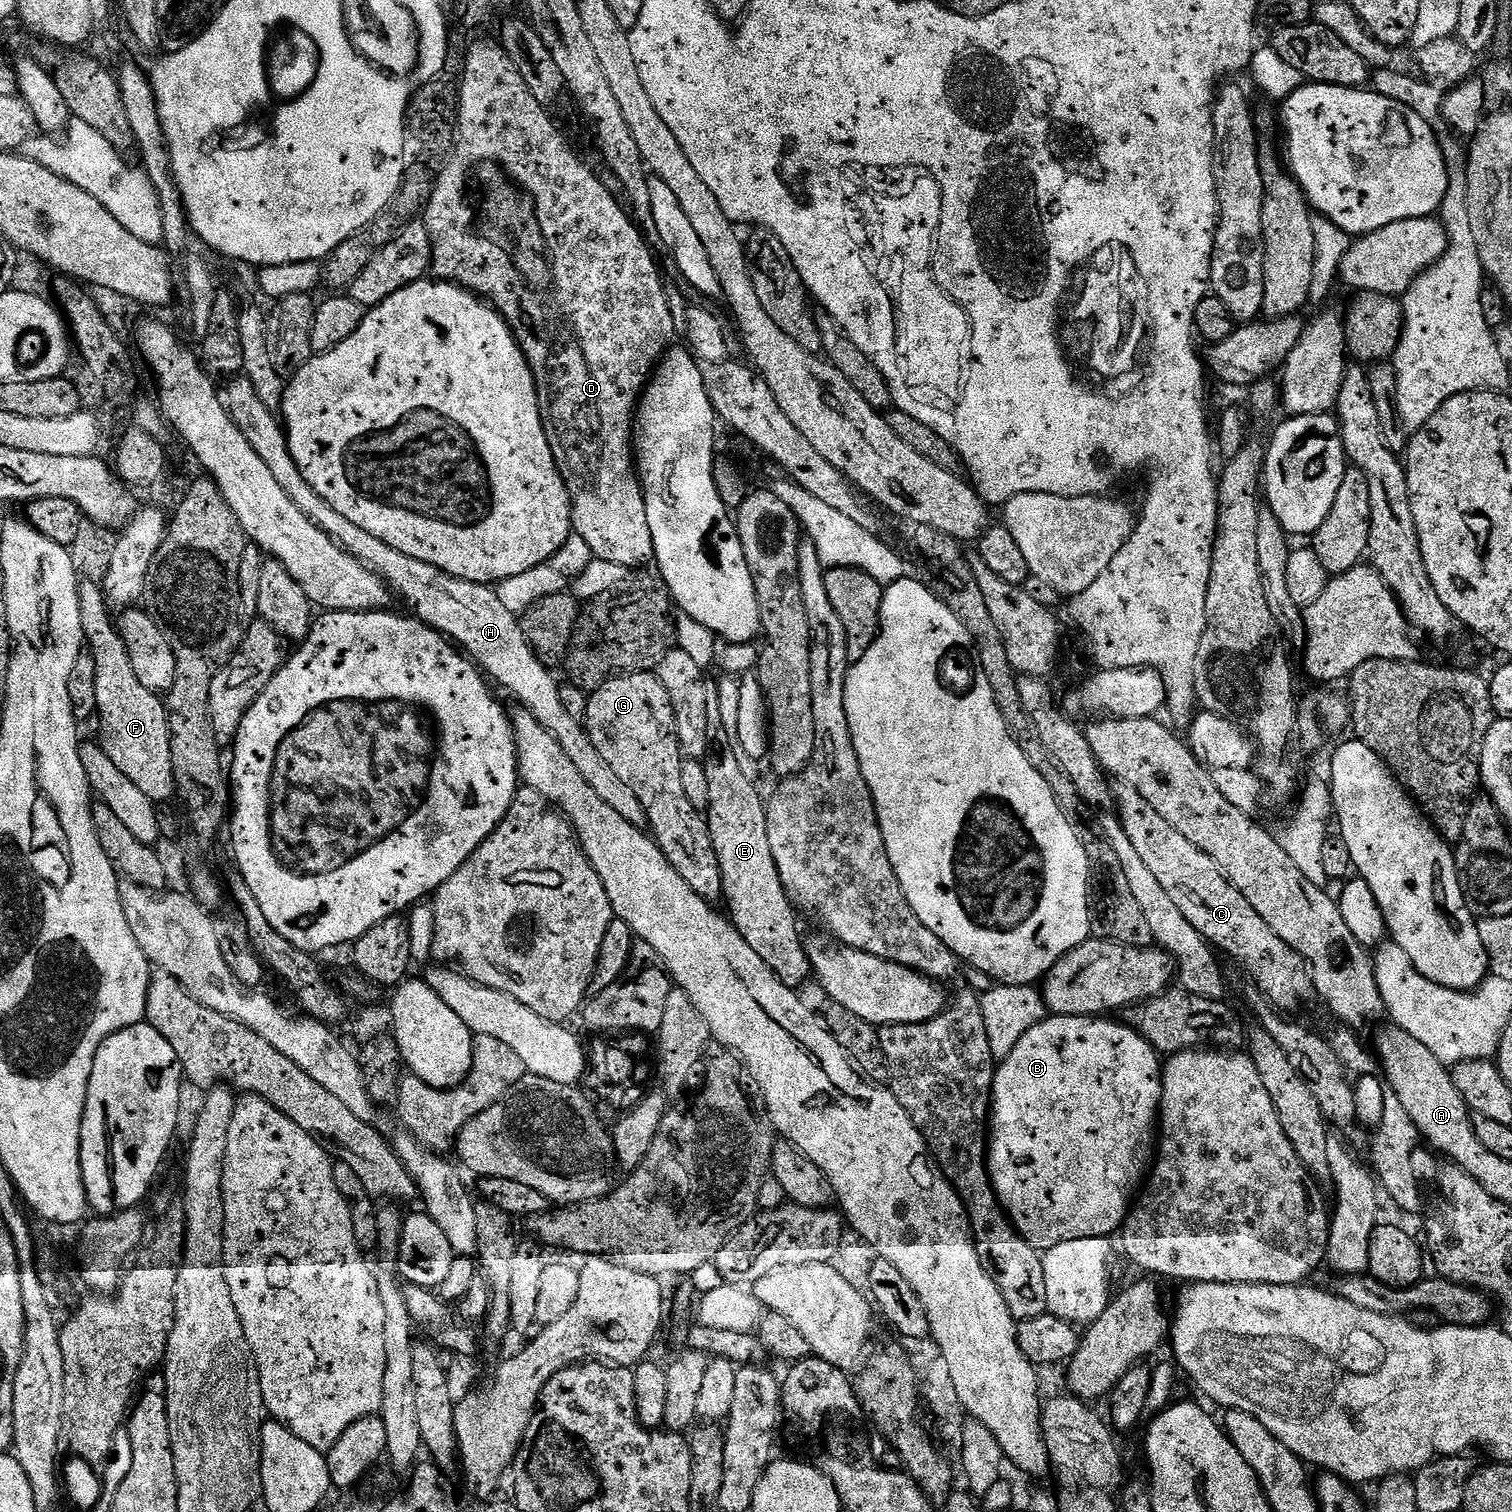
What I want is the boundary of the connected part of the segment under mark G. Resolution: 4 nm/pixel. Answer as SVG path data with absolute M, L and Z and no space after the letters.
M639 672L606 681L589 695L582 723L590 742L594 742L594 750L602 754L602 762L634 790L650 835L662 854L666 854L670 866L682 874L683 881L694 894L709 902L719 901L724 894L722 870L714 852L708 821L690 806L682 786L684 760L676 737L674 710L659 675Z

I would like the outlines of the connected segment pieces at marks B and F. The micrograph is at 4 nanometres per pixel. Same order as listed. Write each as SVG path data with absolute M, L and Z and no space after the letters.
M1049 1015L1041 1024L1035 1024L1033 1028L1026 1030L1026 1034L1022 1034L1018 1046L1014 1046L1014 1050L1010 1050L1010 1054L999 1061L996 1070L992 1083L988 1173L992 1176L992 1185L1000 1200L1000 1207L1012 1221L1016 1233L1038 1250L1053 1248L1058 1246L1058 1242L1074 1242L1074 1238L1111 1237L1112 1232L1119 1233L1124 1217L1130 1211L1132 1187L1136 1184L1136 1176L1145 1175L1154 1152L1154 1125L1160 1115L1162 1098L1162 1056L1152 1049L1150 1042L1146 1042L1127 1024L1115 1024L1112 1020L1115 1019Z
M84 579L78 585L77 600L82 614L82 630L87 651L94 658L96 716L100 720L100 732L104 735L103 750L146 797L153 802L171 801L176 796L176 779L172 773L172 735L168 729L165 701L138 682L114 618L108 614L110 606L104 599L103 587L97 581L95 584L92 580Z

